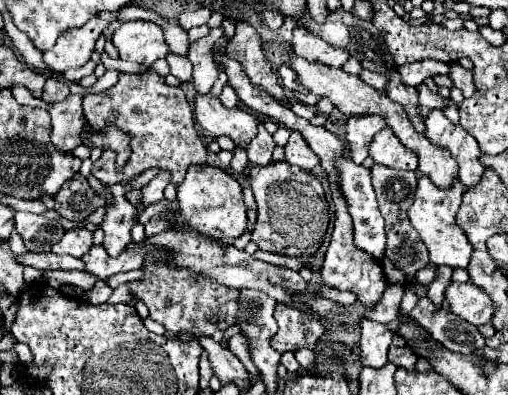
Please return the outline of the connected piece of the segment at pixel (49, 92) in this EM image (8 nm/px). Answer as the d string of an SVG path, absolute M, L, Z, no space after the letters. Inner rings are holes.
M50 77L44 85L44 95L42 99L44 101L50 101L50 103L56 103L56 101L62 101L70 95L70 89L68 89L68 83L62 81L62 79L56 79L56 77Z

